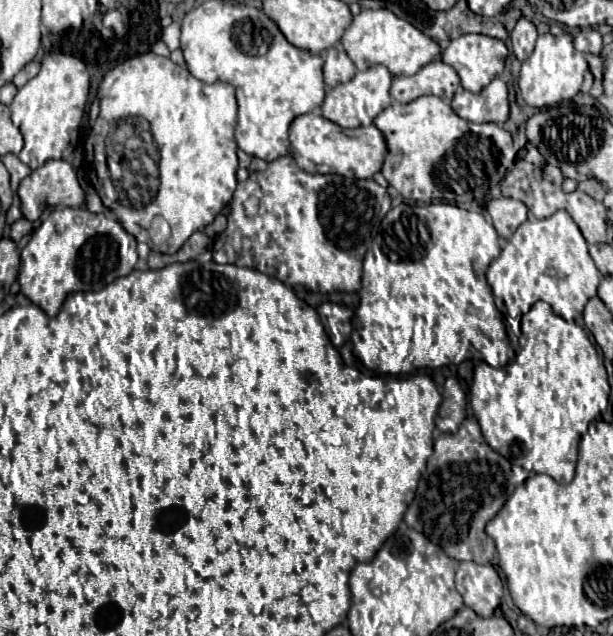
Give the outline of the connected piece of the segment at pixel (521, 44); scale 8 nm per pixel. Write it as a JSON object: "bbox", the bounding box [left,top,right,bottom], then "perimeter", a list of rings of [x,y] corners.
{"bbox":[510,17,538,61],"perimeter":[[[520,17],[518,23],[516,23],[516,27],[514,27],[514,31],[510,33],[510,41],[512,41],[514,55],[516,55],[520,61],[524,61],[524,59],[532,53],[534,43],[536,43],[536,37],[538,37],[536,27],[534,27],[528,19]]]}

